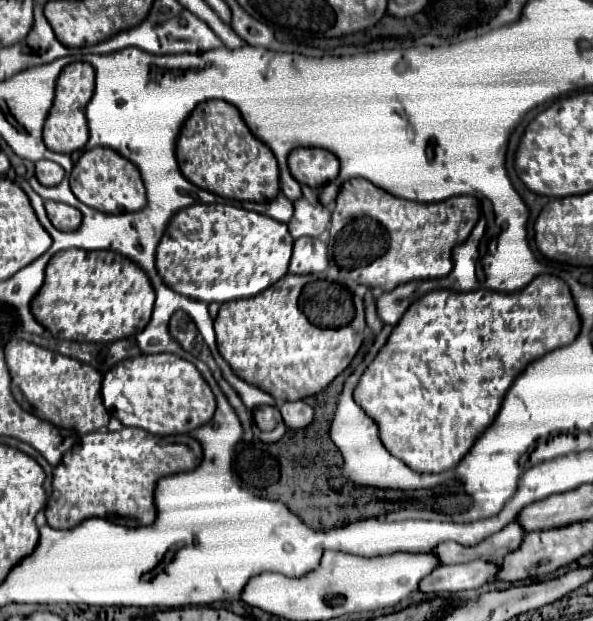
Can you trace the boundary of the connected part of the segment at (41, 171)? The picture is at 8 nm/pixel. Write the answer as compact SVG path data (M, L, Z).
M40 160L40 162L36 162L36 178L42 186L54 186L54 184L62 182L64 170L56 162Z

